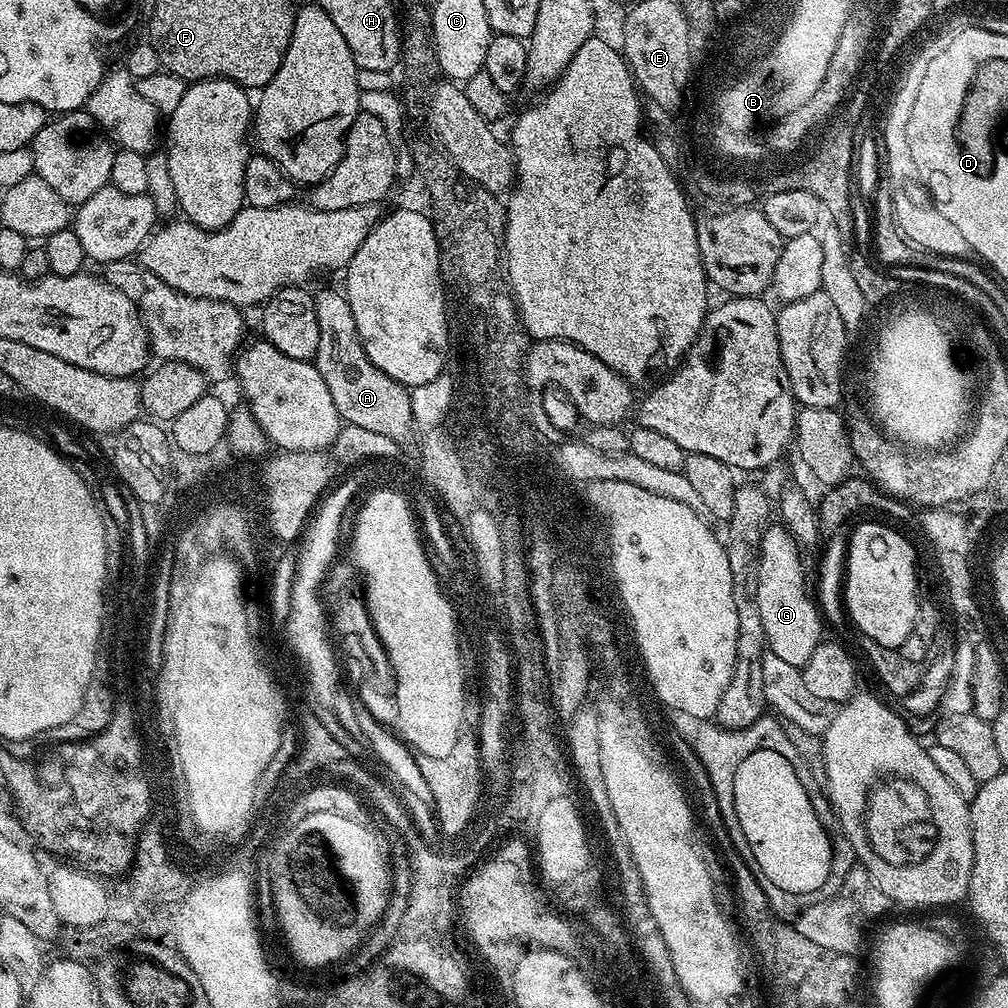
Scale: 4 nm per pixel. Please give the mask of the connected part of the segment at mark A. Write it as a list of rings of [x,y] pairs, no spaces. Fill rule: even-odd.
[[[339,287],[317,291],[314,310],[318,313],[318,350],[314,363],[318,374],[322,374],[322,382],[330,389],[330,398],[334,398],[341,421],[385,434],[390,439],[396,436],[396,422],[404,432],[410,431],[412,424],[414,428],[411,391],[382,374],[382,370],[366,358],[366,350],[358,338],[358,326],[354,326],[354,310],[350,310],[343,291]]]

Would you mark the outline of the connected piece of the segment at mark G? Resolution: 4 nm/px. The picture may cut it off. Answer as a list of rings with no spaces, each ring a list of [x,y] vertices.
[[[769,526],[760,539],[760,569],[758,570],[758,611],[762,613],[762,630],[767,651],[778,654],[782,662],[803,669],[810,654],[822,642],[822,615],[817,601],[804,585],[802,553],[795,538],[783,526]]]

